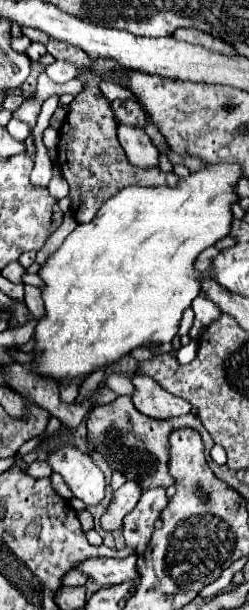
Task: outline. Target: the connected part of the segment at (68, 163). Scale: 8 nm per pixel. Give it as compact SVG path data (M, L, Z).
M21 28L25 36L35 42L43 42L47 50L53 52L57 60L69 60L79 70L79 78L85 80L83 90L75 96L69 104L67 118L59 128L59 146L57 146L57 160L61 164L61 174L69 182L69 198L71 198L71 214L81 222L91 222L95 212L115 196L125 186L159 186L165 184L165 174L161 170L141 170L129 164L119 140L117 140L117 120L109 108L109 100L103 96L99 82L101 78L91 70L91 58L81 48L71 48L69 44L55 44L51 36L43 32L35 32L29 28Z

